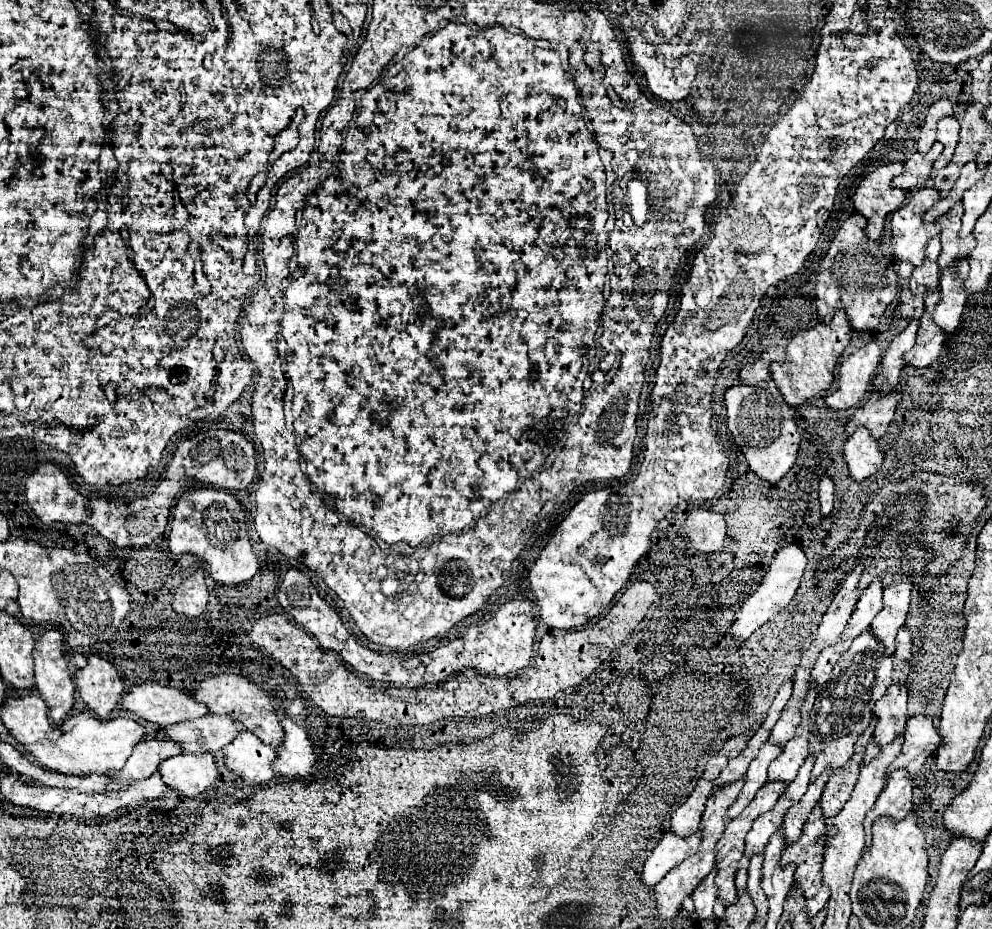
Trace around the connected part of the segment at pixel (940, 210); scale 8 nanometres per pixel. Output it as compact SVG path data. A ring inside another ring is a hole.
M949 194L947 198L939 200L939 202L937 202L937 204L935 204L935 206L933 206L925 216L923 216L923 222L925 222L925 224L933 224L939 216L943 216L945 212L949 212L955 204L957 204L957 202L955 202L955 200L951 198L951 194Z

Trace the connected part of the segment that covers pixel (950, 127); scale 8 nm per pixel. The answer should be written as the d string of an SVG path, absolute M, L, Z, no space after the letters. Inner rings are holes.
M945 116L937 122L937 140L945 146L943 150L943 158L949 160L955 152L957 140L959 140L959 122L953 116Z

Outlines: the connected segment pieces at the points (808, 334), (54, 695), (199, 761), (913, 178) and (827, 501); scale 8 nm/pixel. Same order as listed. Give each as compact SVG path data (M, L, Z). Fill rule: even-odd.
M843 308L835 310L829 322L817 322L815 326L793 334L785 344L785 362L771 364L771 378L777 384L779 392L783 394L785 402L789 406L799 406L807 398L819 394L821 390L829 390L835 366L847 344L849 344L849 320Z
M50 629L37 640L35 644L35 650L33 650L33 658L35 658L35 686L41 694L41 698L45 700L47 708L49 708L49 716L51 720L61 726L67 718L67 714L71 712L73 708L73 694L75 694L75 686L73 686L73 680L69 676L69 668L67 668L67 662L63 658L62 650L63 636L57 629Z
M211 752L173 756L159 766L159 774L167 786L183 792L185 796L197 796L205 792L219 776L217 760Z
M915 152L909 160L903 162L903 164L893 164L889 166L891 170L899 166L897 172L901 172L900 176L891 178L891 184L895 186L901 186L901 188L915 188L915 186L921 186L925 182L925 178L930 177L932 171L933 162L927 160L927 152L921 154L921 152Z
M821 478L819 482L819 502L821 502L821 514L827 516L833 510L833 482L831 478Z

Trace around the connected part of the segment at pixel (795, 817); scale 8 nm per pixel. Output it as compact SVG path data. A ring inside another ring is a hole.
M825 770L817 780L813 780L809 784L807 792L803 794L803 798L795 806L791 806L787 810L787 814L783 818L783 838L785 838L785 844L797 842L797 838L799 838L799 834L801 834L809 814L811 814L811 810L817 806L821 794L823 794L823 788L825 788L827 780L829 780L829 770Z

